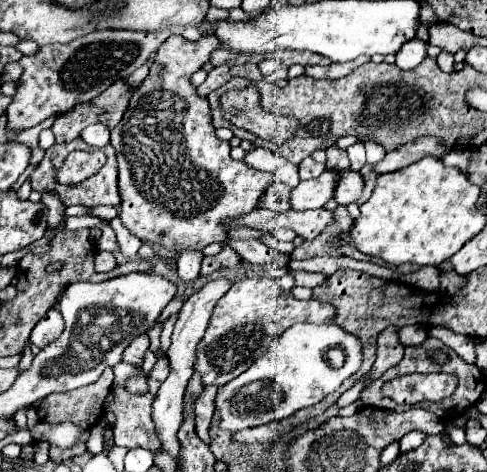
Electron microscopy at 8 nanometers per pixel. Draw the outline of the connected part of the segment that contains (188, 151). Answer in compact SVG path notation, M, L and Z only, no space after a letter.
M170 36L156 52L156 62L150 68L148 78L134 92L130 106L122 122L112 130L110 144L118 154L118 178L120 178L120 220L140 240L156 242L168 250L182 252L184 248L202 250L212 242L222 242L228 234L218 224L222 218L236 218L256 208L258 196L276 180L270 172L260 172L246 162L230 158L230 144L222 142L214 134L210 106L206 98L196 94L196 86L190 82L192 74L198 72L210 54L220 46L218 38L206 36L198 42L184 40L182 36Z

